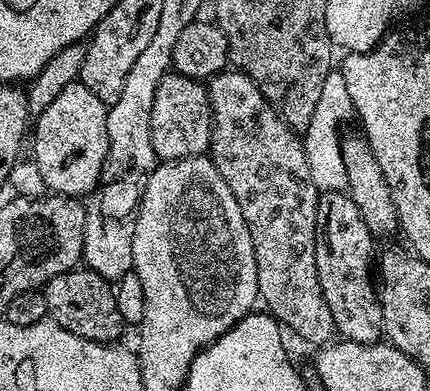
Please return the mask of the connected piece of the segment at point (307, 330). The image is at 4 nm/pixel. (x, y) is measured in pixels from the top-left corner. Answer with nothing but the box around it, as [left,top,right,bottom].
[207,68,336,346]

